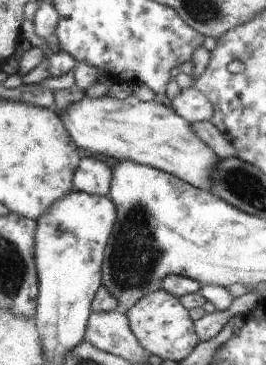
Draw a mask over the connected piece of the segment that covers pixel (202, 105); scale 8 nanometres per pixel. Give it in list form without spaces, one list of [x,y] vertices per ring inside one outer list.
[[[194,86],[181,89],[180,94],[172,99],[171,107],[180,117],[192,123],[210,121],[214,113],[210,100]]]

